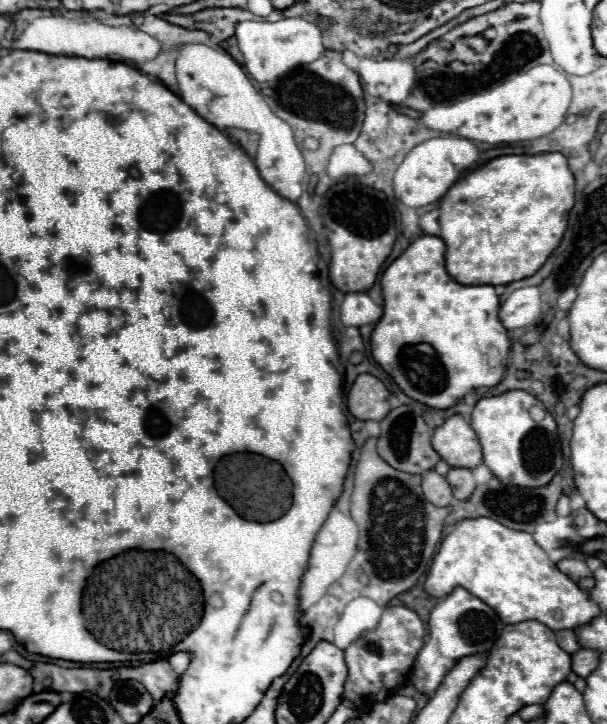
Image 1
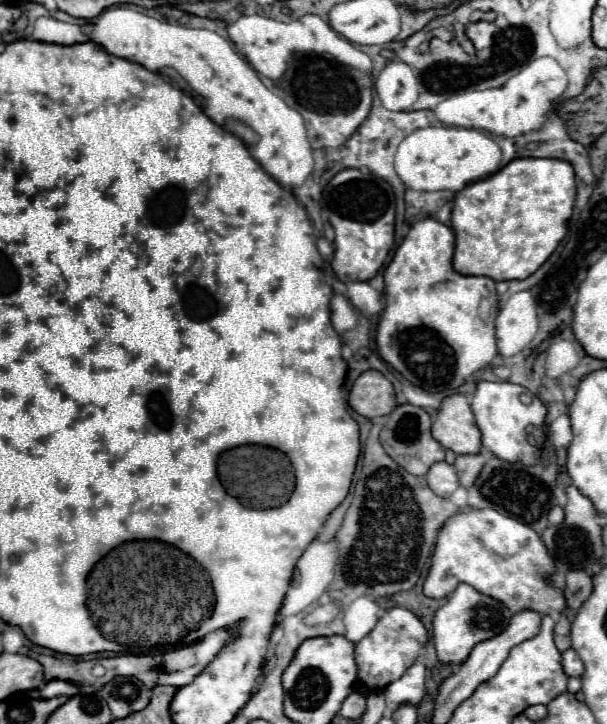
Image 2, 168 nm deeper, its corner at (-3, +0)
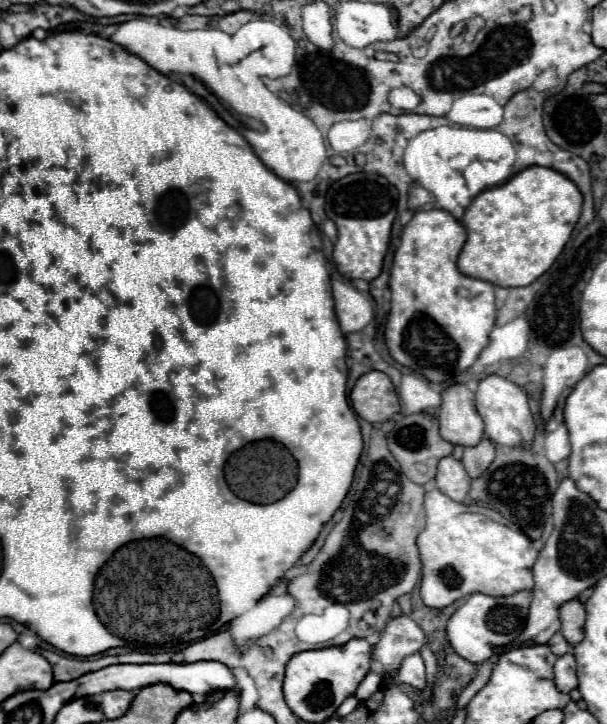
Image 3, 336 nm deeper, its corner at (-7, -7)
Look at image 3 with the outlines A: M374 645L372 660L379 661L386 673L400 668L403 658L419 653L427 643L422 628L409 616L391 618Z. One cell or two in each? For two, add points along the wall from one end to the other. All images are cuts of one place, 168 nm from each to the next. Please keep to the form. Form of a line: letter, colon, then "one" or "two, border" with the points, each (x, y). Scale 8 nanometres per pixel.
A: one

